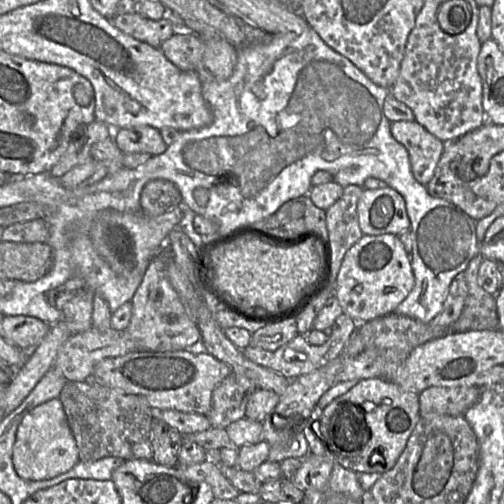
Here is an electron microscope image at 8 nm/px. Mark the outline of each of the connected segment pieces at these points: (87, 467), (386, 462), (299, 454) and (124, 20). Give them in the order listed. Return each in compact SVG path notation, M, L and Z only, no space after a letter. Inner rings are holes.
M106 457L94 462L78 461L68 472L51 480L42 480L40 483L47 483L47 488L49 488L73 478L101 481L111 480L114 470L123 462L124 460L118 457Z
M368 378L359 380L349 391L323 408L318 432L335 464L356 473L380 475L395 465L419 417L418 393L406 391L390 379ZM345 402L350 404L338 407ZM355 427L358 439L355 439Z
M277 412L267 415L262 421L263 441L269 445L267 462L278 462L287 458L303 459L309 453L309 445L304 436L304 429L295 432L295 438L290 434L278 434L278 429L285 427L283 418L275 417Z
M116 14L111 21L123 33L155 48L178 32L175 21L168 15L152 20L139 14Z

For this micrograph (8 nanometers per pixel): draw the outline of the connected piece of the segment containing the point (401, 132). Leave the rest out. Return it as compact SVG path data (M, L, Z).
M415 120L393 122L390 131L394 139L407 150L414 178L427 186L443 153L444 142Z

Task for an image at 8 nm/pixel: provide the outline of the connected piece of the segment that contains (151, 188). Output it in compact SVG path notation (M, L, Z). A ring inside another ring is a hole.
M155 179L148 182L141 193L141 213L156 217L175 207L183 207L183 198L177 186L165 179Z

